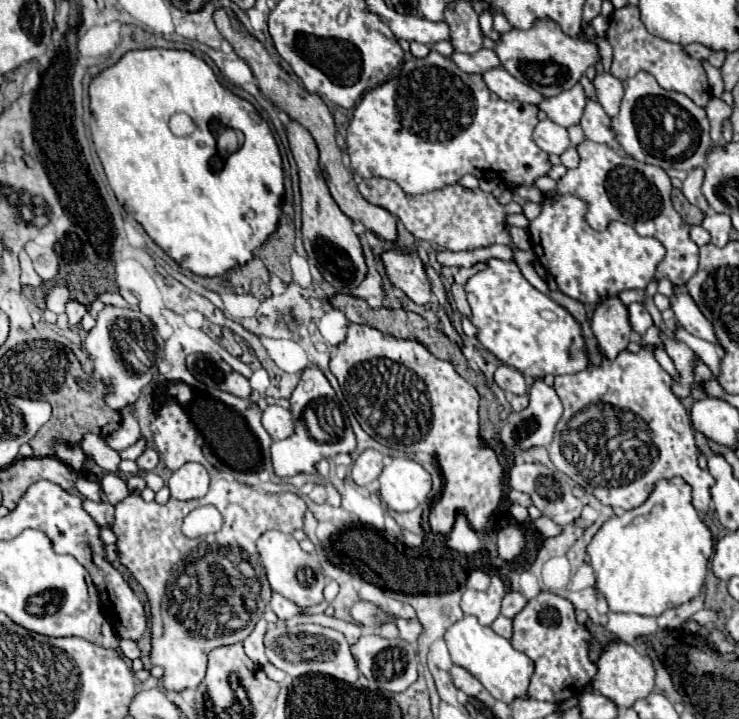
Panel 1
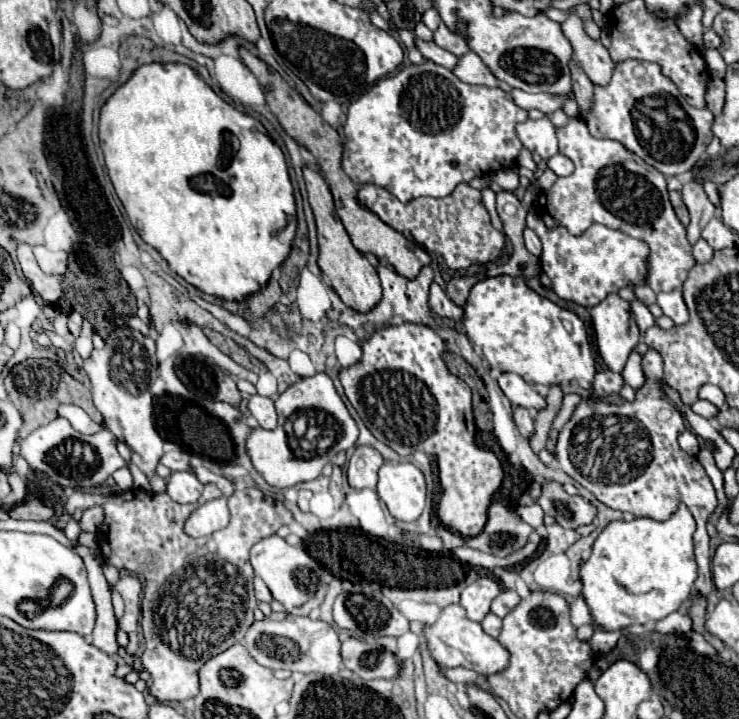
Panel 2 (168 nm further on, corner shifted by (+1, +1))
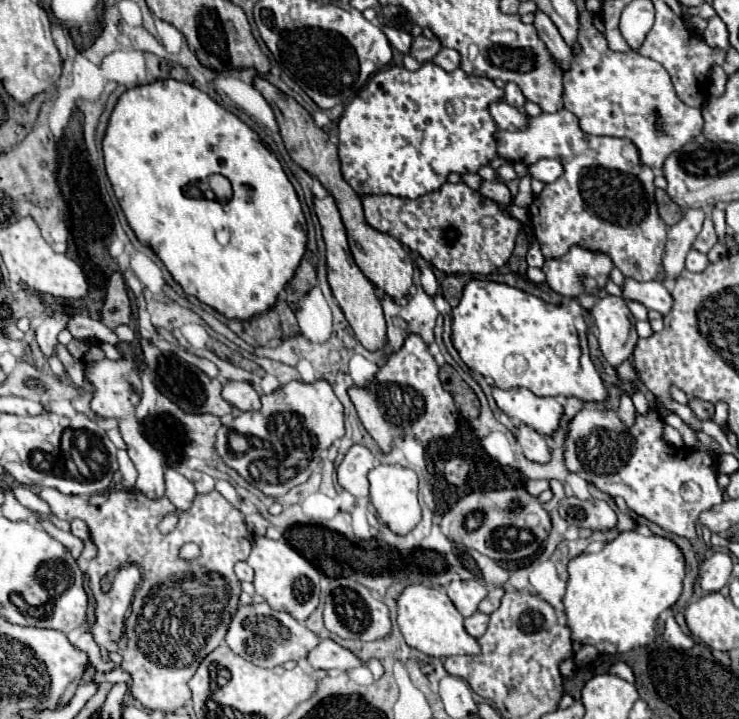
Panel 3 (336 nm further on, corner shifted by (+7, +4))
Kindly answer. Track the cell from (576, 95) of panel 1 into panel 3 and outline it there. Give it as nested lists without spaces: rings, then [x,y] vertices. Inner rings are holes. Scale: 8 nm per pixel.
[[[507,83],[507,85],[505,85],[505,101],[507,101],[509,105],[517,107],[517,109],[521,109],[521,107],[527,103],[525,95],[521,93],[521,89],[519,89],[515,83]]]

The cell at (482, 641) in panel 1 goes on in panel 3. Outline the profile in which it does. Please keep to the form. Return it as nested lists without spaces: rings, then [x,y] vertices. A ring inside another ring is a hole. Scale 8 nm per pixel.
[[[423,585],[407,587],[397,599],[397,623],[407,645],[425,655],[441,659],[451,655],[481,655],[477,639],[471,637],[463,627],[463,615],[441,589],[431,589]]]

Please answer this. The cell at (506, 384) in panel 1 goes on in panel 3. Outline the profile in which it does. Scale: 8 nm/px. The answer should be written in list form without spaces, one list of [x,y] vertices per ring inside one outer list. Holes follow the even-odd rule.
[[[493,387],[493,399],[497,401],[499,409],[505,411],[511,419],[525,423],[545,435],[551,435],[557,429],[563,411],[561,403],[557,403],[553,397],[537,397],[523,387]]]

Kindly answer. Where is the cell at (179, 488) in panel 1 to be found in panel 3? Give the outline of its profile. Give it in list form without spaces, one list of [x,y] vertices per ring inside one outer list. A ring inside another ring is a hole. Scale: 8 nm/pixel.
[[[173,467],[165,469],[165,487],[167,487],[165,495],[177,507],[177,511],[189,509],[189,505],[193,503],[197,495],[193,483],[187,477],[183,477],[181,473],[177,473]]]

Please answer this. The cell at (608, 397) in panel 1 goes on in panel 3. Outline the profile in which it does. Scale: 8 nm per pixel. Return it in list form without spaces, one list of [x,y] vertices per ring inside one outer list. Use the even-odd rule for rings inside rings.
[[[651,407],[645,415],[637,413],[637,415],[635,415],[635,423],[633,423],[631,427],[627,427],[627,425],[617,417],[617,411],[587,411],[587,409],[583,409],[583,411],[579,411],[579,413],[569,421],[569,433],[567,433],[565,443],[563,443],[565,467],[567,467],[571,473],[577,473],[579,477],[583,477],[583,479],[587,479],[589,483],[593,483],[599,491],[607,493],[609,497],[613,497],[613,499],[623,499],[623,501],[627,503],[627,507],[629,507],[631,511],[635,511],[639,517],[645,517],[647,521],[659,525],[661,529],[671,531],[671,533],[675,533],[675,535],[681,535],[681,537],[689,539],[691,543],[695,543],[695,541],[697,541],[697,531],[693,531],[695,519],[699,517],[701,511],[705,511],[705,509],[709,509],[709,507],[713,507],[713,505],[719,505],[719,503],[723,501],[721,489],[717,487],[717,481],[715,481],[715,475],[717,475],[717,469],[715,469],[715,465],[717,465],[717,455],[715,455],[715,453],[717,453],[717,445],[711,447],[711,451],[683,451],[683,455],[677,455],[677,449],[673,449],[671,445],[665,443],[665,439],[663,439],[663,427],[665,427],[665,421],[663,421],[663,417],[657,413],[657,409],[653,409],[653,407]]]

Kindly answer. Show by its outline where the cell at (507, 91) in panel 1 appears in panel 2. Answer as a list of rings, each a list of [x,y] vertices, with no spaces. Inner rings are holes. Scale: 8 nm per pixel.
[[[475,52],[463,54],[463,56],[459,58],[459,62],[457,62],[457,66],[453,68],[453,74],[455,74],[459,80],[467,82],[467,84],[499,86],[499,88],[503,88],[505,92],[511,92],[511,88],[509,88],[507,84],[503,84],[501,80],[497,80],[497,78],[489,72],[489,68],[481,62],[479,56],[475,56]]]

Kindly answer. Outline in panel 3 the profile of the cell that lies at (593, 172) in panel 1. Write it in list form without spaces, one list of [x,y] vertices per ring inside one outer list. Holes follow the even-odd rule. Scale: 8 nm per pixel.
[[[567,109],[531,117],[529,127],[525,131],[497,131],[495,139],[497,139],[497,153],[511,164],[534,164],[541,157],[553,157],[563,163],[565,169],[563,175],[557,181],[545,185],[545,189],[537,197],[539,225],[537,219],[531,219],[535,237],[539,239],[545,257],[561,257],[575,243],[579,243],[585,245],[587,249],[597,249],[607,253],[613,259],[615,267],[629,279],[665,281],[663,251],[667,243],[667,225],[657,211],[653,171],[651,167],[641,163],[637,147],[629,139],[587,135],[581,131],[577,117]]]

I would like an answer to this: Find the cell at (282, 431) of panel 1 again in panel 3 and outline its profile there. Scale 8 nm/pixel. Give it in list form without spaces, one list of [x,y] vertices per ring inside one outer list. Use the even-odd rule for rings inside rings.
[[[231,381],[223,387],[223,397],[237,409],[241,411],[259,411],[261,409],[261,399],[257,391],[249,383],[239,383]]]

